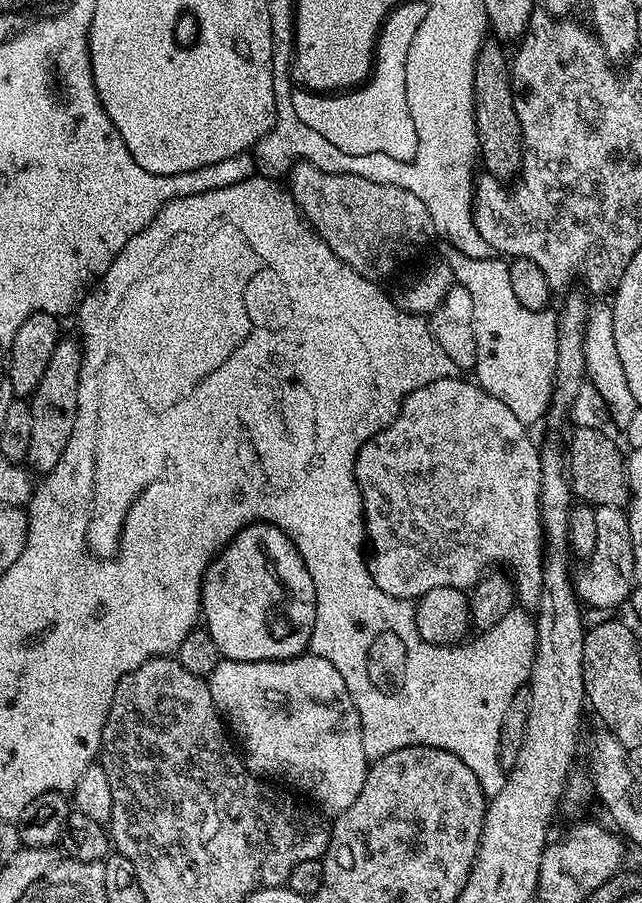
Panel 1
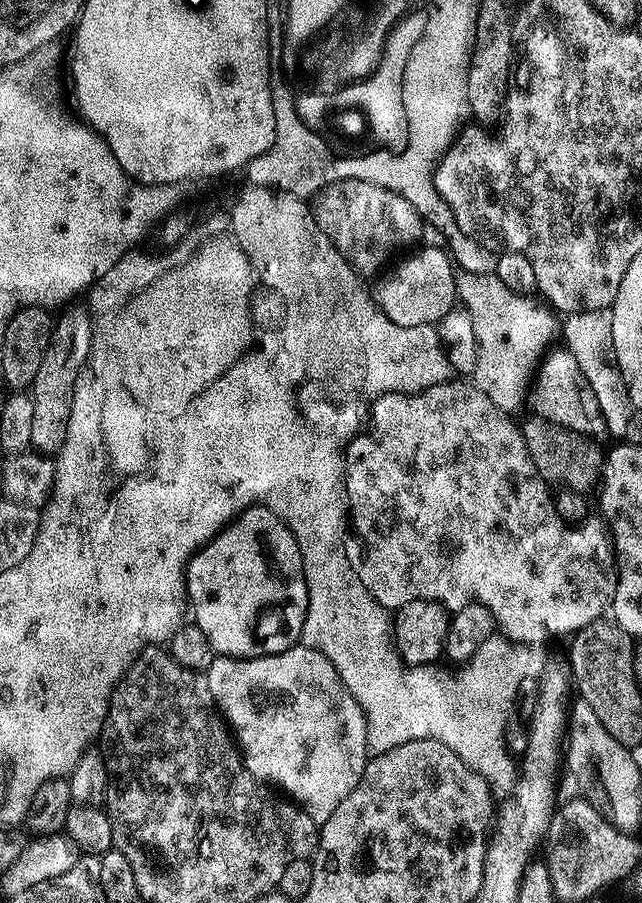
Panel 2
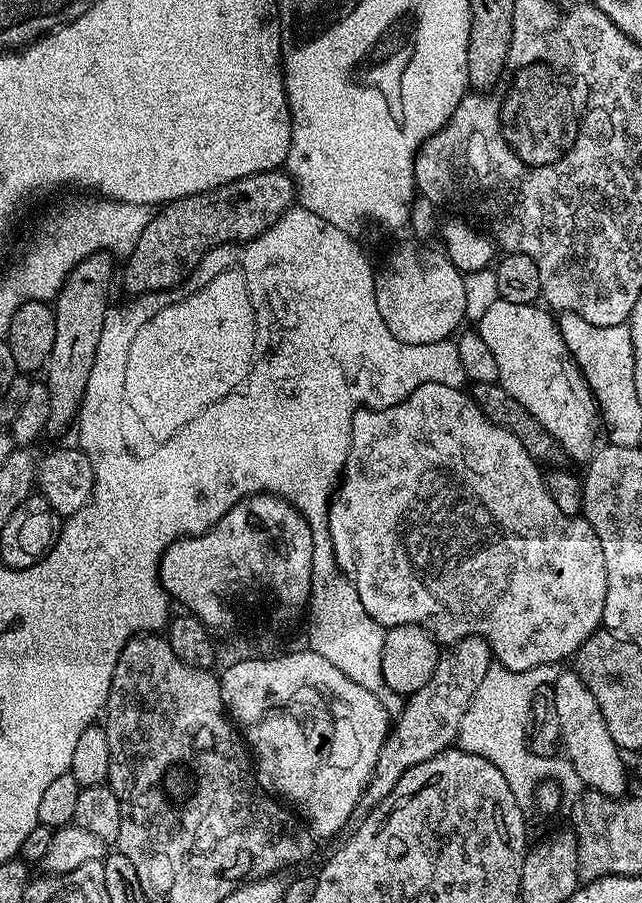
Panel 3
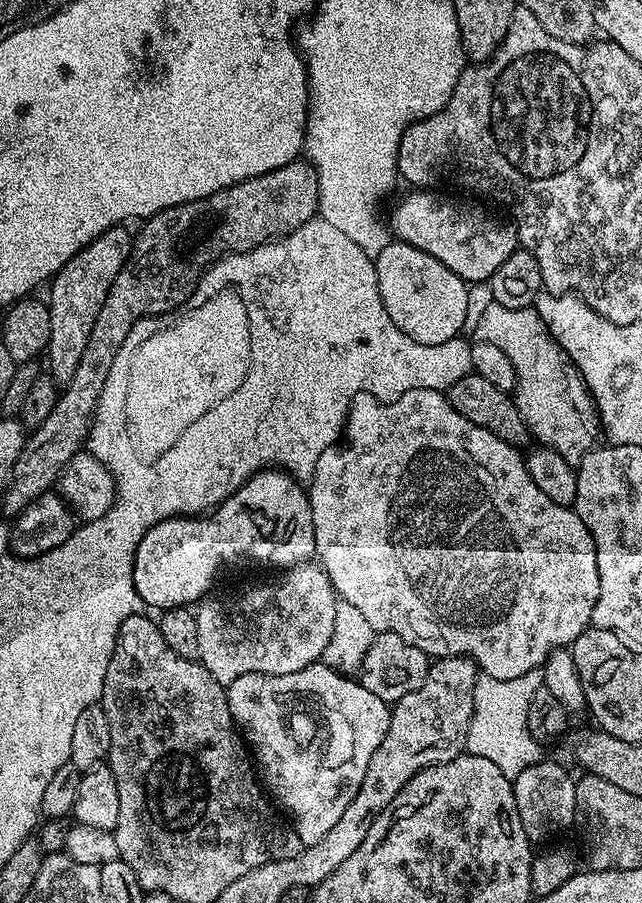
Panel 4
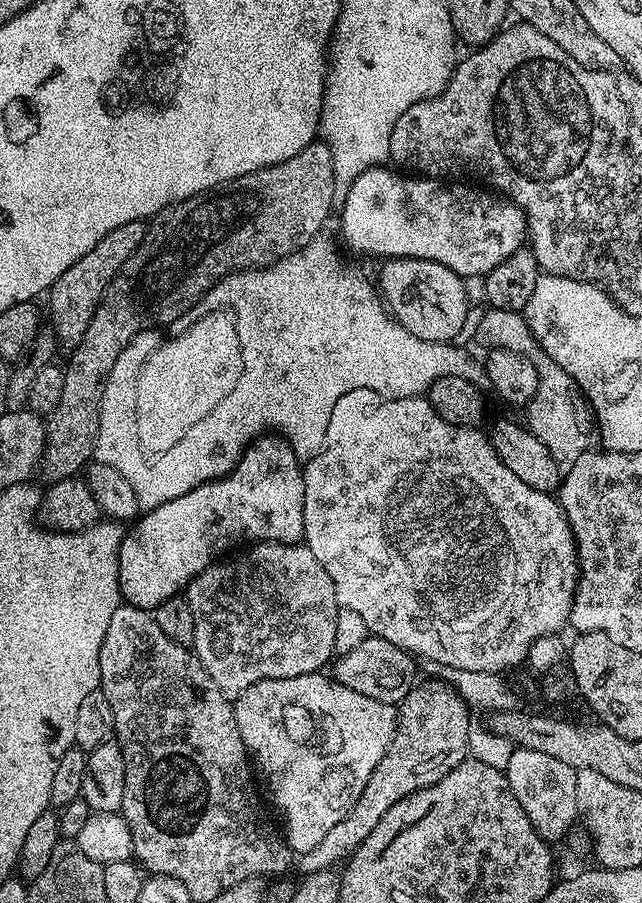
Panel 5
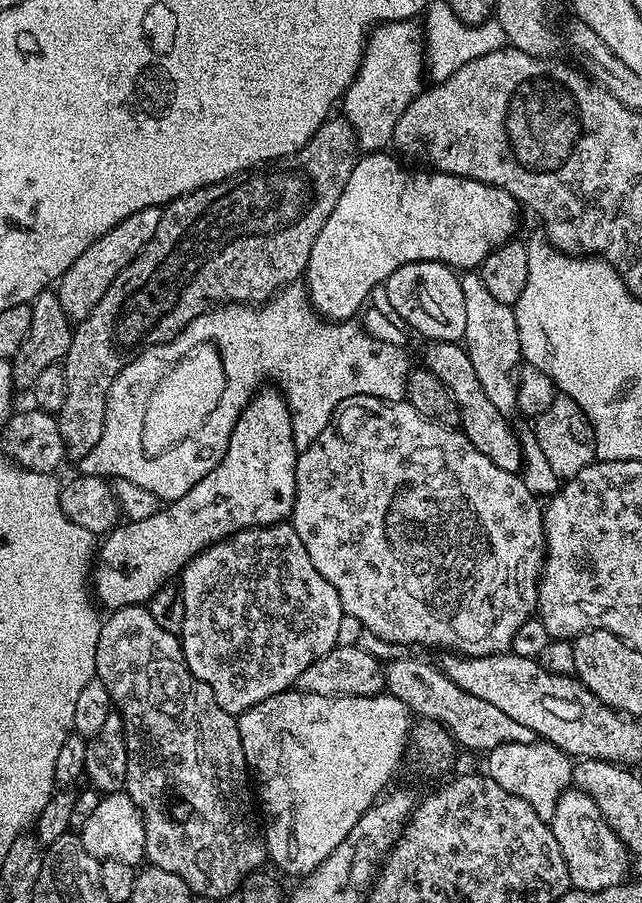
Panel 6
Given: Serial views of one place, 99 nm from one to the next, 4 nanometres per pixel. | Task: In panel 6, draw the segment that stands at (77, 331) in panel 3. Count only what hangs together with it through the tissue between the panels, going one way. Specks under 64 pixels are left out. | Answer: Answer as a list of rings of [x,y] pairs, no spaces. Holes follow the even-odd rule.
[[[147,208],[138,210],[138,214],[130,214],[130,218],[106,230],[106,234],[98,238],[98,242],[90,242],[90,246],[86,246],[86,250],[82,250],[82,254],[78,254],[74,262],[70,262],[54,288],[58,302],[62,302],[62,310],[66,310],[69,320],[85,320],[90,310],[94,310],[94,306],[102,302],[102,294],[110,290],[110,282],[114,282],[116,275],[144,249],[150,238],[154,238],[160,214],[160,208]]]

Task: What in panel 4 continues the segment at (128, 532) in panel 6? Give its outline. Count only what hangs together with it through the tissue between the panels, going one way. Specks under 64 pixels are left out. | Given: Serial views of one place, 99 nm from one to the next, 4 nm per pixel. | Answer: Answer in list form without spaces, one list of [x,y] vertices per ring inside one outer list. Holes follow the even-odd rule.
[[[283,470],[255,472],[233,496],[226,497],[207,514],[174,514],[169,520],[158,520],[140,538],[138,550],[132,554],[132,585],[141,605],[155,610],[187,608],[205,599],[213,591],[216,575],[231,560],[245,560],[264,568],[291,570],[307,564],[316,555],[314,514],[310,510],[308,493],[301,481]]]

